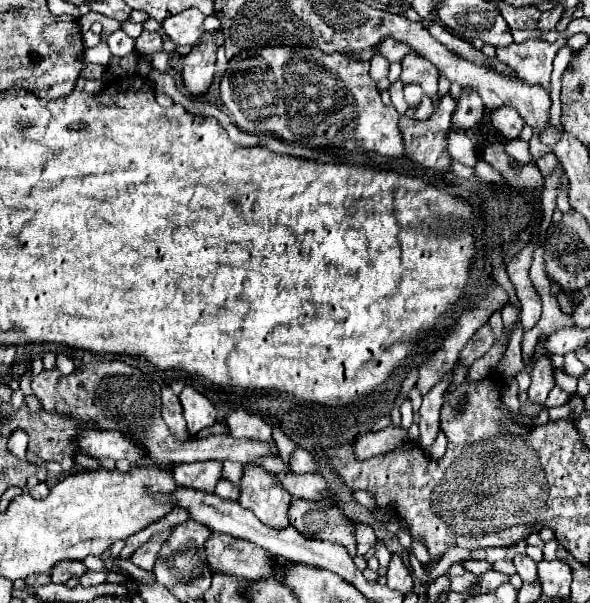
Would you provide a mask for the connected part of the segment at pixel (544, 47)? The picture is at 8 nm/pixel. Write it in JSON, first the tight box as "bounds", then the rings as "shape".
{"bounds":[496,38,568,88],"shape":[[[558,38],[554,44],[544,40],[526,40],[524,44],[510,44],[496,50],[496,58],[512,66],[520,80],[550,88],[552,60],[558,48],[568,39]]]}

